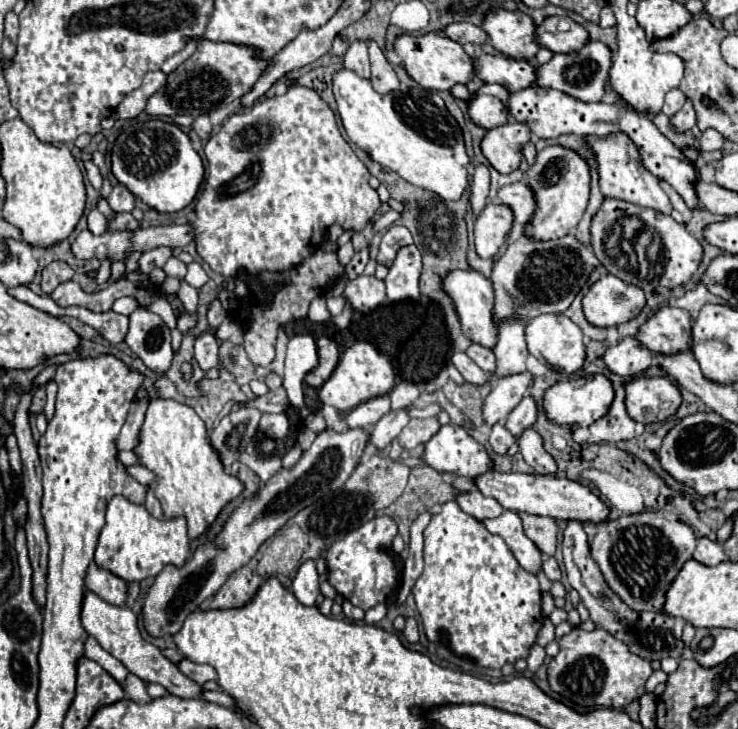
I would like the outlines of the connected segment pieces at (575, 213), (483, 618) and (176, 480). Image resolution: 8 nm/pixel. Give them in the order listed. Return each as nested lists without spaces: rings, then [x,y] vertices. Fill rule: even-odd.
[[[548,145],[544,147],[536,163],[526,173],[526,183],[532,187],[536,197],[536,213],[526,235],[536,239],[556,239],[576,231],[578,221],[582,219],[588,197],[590,197],[590,165],[584,157],[580,157],[574,149],[564,145]]]
[[[454,499],[446,501],[424,531],[424,563],[424,571],[412,587],[412,595],[430,641],[438,641],[444,635],[454,653],[470,657],[480,667],[490,669],[500,669],[504,663],[528,657],[544,621],[542,591],[536,575],[526,573],[516,563],[516,557],[500,535],[492,535],[482,521],[464,513]]]
[[[152,399],[150,407],[146,411],[146,421],[142,425],[140,443],[134,449],[140,455],[140,465],[148,467],[156,475],[156,481],[154,481],[156,483],[156,497],[162,503],[164,517],[172,519],[172,517],[184,515],[186,523],[188,523],[188,537],[190,539],[198,539],[200,535],[204,535],[208,531],[208,527],[216,521],[220,511],[244,491],[244,483],[238,477],[230,475],[222,467],[220,455],[216,455],[216,449],[210,445],[210,441],[206,437],[208,437],[206,425],[194,413],[192,407],[188,407],[184,403],[176,403],[172,399]]]

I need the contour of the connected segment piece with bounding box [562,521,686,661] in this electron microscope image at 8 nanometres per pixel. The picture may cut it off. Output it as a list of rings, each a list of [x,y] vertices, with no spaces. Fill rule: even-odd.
[[[568,521],[568,527],[564,531],[564,541],[562,541],[562,551],[564,551],[564,565],[566,565],[568,581],[580,593],[582,603],[590,611],[590,619],[598,627],[606,629],[616,639],[624,641],[630,647],[630,651],[634,651],[636,655],[646,657],[650,661],[664,659],[664,657],[674,657],[674,659],[682,657],[684,647],[686,647],[682,641],[684,621],[680,617],[662,617],[660,613],[636,613],[636,611],[628,609],[618,599],[618,595],[606,587],[598,565],[592,561],[590,549],[588,549],[588,537],[582,529],[582,523]]]

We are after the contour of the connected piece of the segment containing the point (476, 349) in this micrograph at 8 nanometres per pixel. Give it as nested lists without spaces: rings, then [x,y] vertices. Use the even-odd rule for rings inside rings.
[[[474,343],[474,345],[468,347],[466,355],[468,355],[480,369],[484,369],[484,371],[488,371],[488,373],[496,371],[496,357],[494,357],[494,353],[492,353],[490,349]]]

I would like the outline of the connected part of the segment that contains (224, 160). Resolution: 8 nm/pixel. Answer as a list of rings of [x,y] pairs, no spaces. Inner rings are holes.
[[[292,85],[288,89],[288,93],[280,95],[280,97],[272,97],[272,99],[264,99],[256,105],[252,105],[248,111],[244,113],[236,113],[232,115],[222,129],[208,139],[208,143],[204,145],[204,155],[208,159],[208,177],[206,177],[206,185],[196,201],[196,221],[192,223],[194,231],[196,231],[196,249],[198,255],[210,265],[212,271],[224,275],[226,279],[230,277],[238,277],[244,273],[260,273],[260,271],[278,271],[278,269],[288,269],[292,265],[298,265],[302,259],[306,259],[308,255],[312,255],[316,249],[320,249],[322,239],[328,231],[330,225],[338,223],[344,229],[350,231],[360,231],[368,225],[368,221],[372,219],[372,215],[378,211],[380,207],[380,199],[376,189],[372,189],[368,185],[370,173],[364,167],[364,163],[356,157],[356,153],[352,151],[352,147],[348,145],[348,141],[342,137],[340,129],[338,129],[338,121],[334,111],[328,107],[328,103],[324,103],[318,93],[314,89],[308,87],[300,87],[300,85]]]

